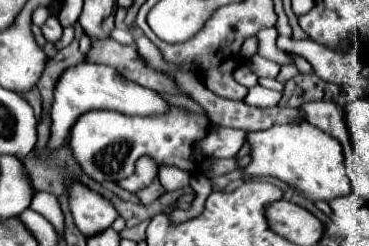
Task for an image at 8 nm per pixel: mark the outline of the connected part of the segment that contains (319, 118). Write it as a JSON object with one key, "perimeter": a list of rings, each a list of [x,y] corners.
{"perimeter":[[[307,102],[301,110],[311,126],[337,138],[343,146],[345,158],[351,160],[351,136],[347,134],[347,124],[343,122],[341,108],[333,102]]]}

